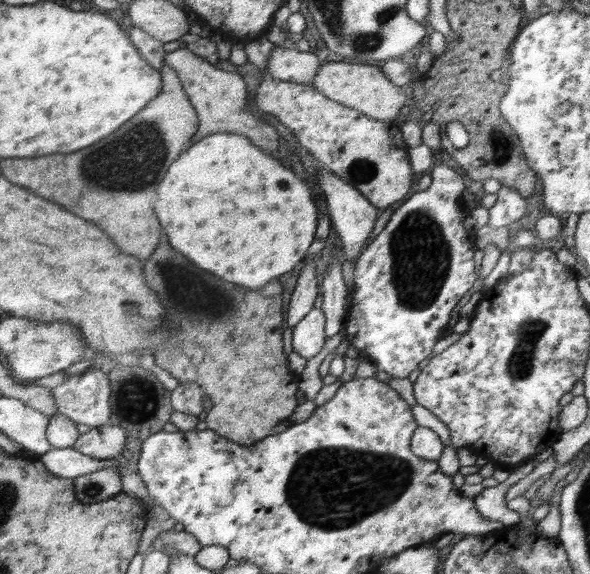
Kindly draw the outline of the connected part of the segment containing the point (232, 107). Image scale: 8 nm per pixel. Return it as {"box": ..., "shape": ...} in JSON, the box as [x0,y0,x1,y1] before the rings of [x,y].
{"box":[163,47,281,152],"shape":[[[181,47],[166,53],[163,63],[176,71],[186,96],[196,110],[199,123],[196,134],[190,140],[192,144],[196,144],[198,140],[202,140],[210,134],[232,132],[248,137],[256,146],[266,148],[268,152],[278,150],[278,140],[281,136],[272,125],[264,124],[264,121],[260,121],[260,118],[252,115],[246,108],[246,96],[249,90],[240,73],[218,69],[187,48]]]}

